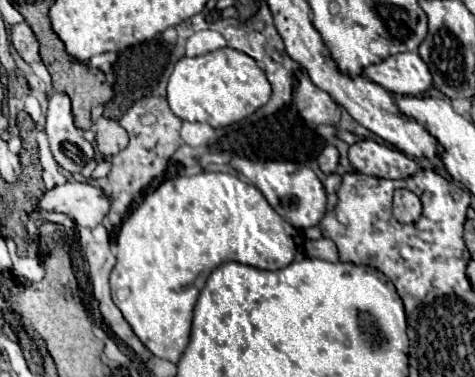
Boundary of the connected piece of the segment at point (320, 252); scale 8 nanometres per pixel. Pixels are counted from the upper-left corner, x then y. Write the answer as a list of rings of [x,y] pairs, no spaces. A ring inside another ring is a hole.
[[[316,239],[316,241],[306,241],[306,255],[308,257],[316,257],[316,259],[324,259],[330,263],[338,261],[338,251],[336,245],[332,243],[332,239]]]

